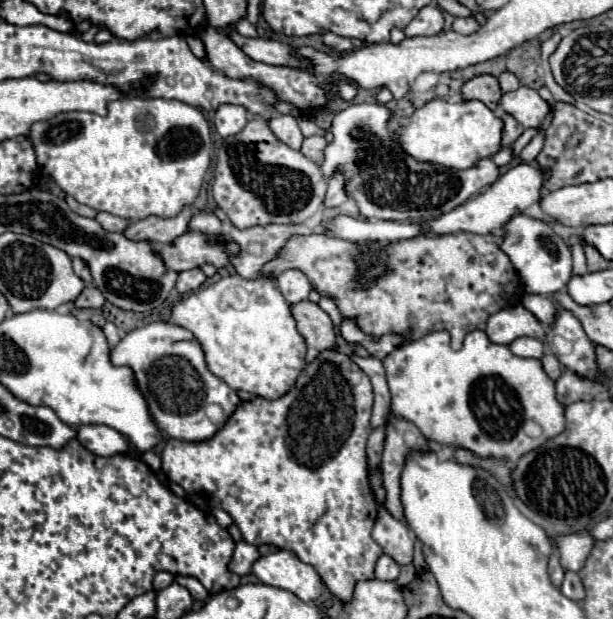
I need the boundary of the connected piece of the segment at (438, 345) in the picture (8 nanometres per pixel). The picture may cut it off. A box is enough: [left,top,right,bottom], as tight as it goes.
[383,331,565,465]

